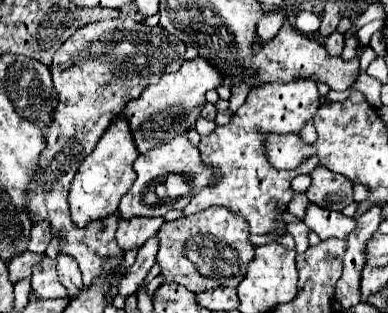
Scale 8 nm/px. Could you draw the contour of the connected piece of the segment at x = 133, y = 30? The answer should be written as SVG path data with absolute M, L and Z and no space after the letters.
M116 18L116 20L100 20L94 22L88 30L88 24L76 30L54 54L54 62L50 66L54 88L60 96L60 102L54 110L52 126L46 134L48 146L40 154L40 170L36 178L32 178L32 186L28 188L28 210L32 210L32 220L50 220L52 236L62 236L64 242L52 240L46 254L56 258L60 250L74 256L80 270L84 286L106 270L116 266L122 258L122 250L116 244L116 216L108 216L100 222L90 222L88 228L76 228L70 220L68 210L68 190L70 182L78 172L78 166L86 160L86 156L94 150L110 122L122 112L124 104L136 100L146 86L158 82L162 74L174 72L184 62L186 44L168 34L162 26L146 26L132 18Z

